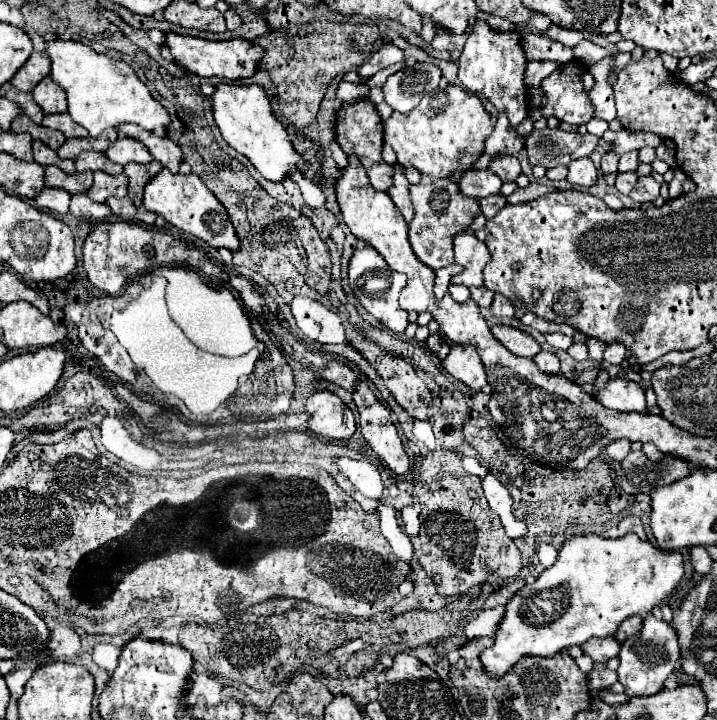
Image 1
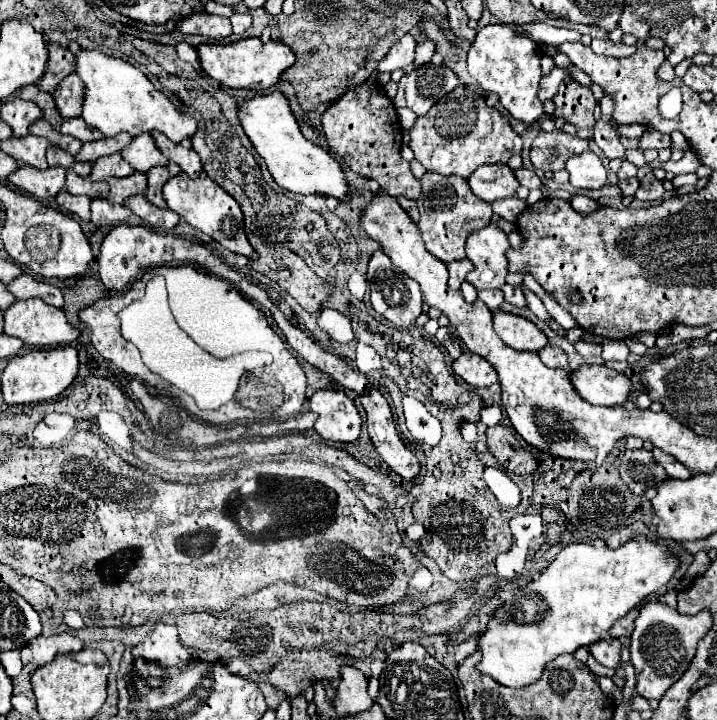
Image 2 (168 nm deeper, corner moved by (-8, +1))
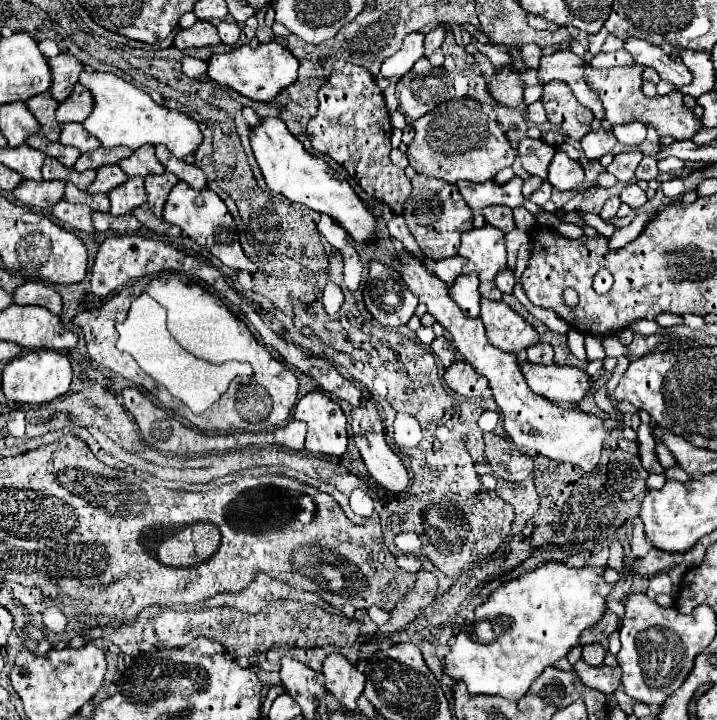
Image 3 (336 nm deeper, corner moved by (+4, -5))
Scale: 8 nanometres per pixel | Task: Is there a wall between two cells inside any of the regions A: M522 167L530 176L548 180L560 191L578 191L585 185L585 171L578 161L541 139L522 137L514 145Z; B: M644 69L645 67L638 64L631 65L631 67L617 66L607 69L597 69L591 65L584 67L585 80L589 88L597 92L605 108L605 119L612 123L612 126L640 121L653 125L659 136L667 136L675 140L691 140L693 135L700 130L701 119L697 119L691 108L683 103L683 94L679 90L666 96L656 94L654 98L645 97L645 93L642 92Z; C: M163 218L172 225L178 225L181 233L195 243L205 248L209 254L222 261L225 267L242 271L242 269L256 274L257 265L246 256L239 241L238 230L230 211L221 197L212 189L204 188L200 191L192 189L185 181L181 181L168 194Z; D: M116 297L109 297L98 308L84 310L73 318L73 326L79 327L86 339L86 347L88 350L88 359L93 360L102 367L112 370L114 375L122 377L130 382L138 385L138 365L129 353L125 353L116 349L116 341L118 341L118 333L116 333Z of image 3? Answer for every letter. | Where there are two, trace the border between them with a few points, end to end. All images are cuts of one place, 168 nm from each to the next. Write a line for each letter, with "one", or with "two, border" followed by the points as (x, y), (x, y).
A: two, border (557, 149), (547, 165), (547, 179)
B: one
C: one
D: one

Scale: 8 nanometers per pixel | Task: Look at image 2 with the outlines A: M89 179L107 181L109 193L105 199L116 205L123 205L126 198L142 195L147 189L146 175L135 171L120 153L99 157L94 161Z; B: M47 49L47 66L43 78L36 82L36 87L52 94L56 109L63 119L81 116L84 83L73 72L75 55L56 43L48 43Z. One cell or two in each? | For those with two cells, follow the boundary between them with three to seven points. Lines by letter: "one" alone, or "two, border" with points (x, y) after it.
A: two, border (135, 171), (127, 176), (112, 176), (104, 180)
B: two, border (72, 73), (69, 73), (51, 93)

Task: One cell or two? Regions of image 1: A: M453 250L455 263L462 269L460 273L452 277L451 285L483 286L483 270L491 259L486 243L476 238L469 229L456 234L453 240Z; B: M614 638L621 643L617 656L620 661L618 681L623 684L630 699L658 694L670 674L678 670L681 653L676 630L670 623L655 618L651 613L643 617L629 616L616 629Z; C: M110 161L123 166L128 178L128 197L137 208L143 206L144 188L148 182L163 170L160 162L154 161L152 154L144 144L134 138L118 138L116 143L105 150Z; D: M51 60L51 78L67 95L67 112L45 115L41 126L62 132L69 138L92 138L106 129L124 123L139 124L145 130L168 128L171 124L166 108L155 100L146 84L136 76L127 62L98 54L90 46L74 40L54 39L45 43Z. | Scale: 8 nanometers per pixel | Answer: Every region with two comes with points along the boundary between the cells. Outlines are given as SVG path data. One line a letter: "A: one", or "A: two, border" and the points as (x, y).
A: one
B: two, border (643, 617), (641, 628), (621, 643)
C: two, border (153, 161), (148, 163), (130, 162), (123, 166)
D: two, border (67, 110), (67, 113), (89, 134)

